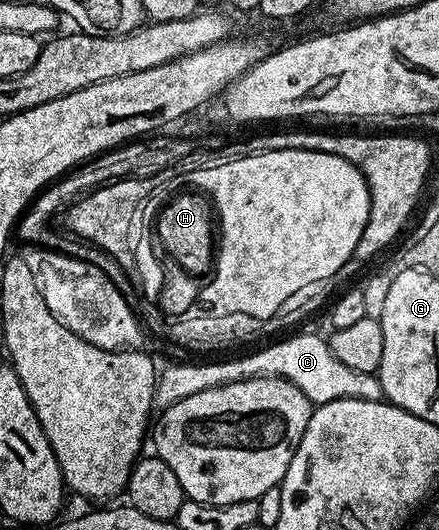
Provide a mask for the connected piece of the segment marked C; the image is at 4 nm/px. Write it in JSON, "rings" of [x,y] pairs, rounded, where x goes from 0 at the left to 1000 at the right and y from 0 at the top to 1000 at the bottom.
{"rings":[[[670,632],[663,640],[642,640],[617,655],[597,655],[572,670],[551,670],[544,677],[515,677],[508,685],[396,685],[390,692],[367,694],[351,725],[351,758],[362,770],[390,768],[401,757],[419,749],[437,749],[437,742],[456,742],[465,734],[483,734],[492,726],[510,726],[549,715],[581,715],[588,708],[629,708],[638,715],[656,717],[692,749],[706,753],[708,762],[745,760],[768,753],[836,753],[856,757],[870,753],[870,728],[859,706],[841,708],[820,704],[811,696],[793,696],[779,681],[765,681],[765,674],[752,658],[749,645],[724,632]]]}

